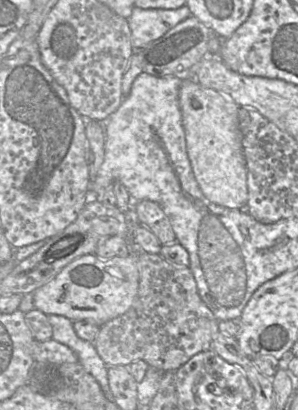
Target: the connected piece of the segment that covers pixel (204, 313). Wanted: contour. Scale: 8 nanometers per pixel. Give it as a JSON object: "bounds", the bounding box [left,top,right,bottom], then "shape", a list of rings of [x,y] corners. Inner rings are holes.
{"bounds":[92,251,219,372],"shape":[[[141,251],[137,268],[139,285],[131,307],[100,326],[92,342],[103,362],[111,367],[142,360],[161,372],[174,372],[197,353],[211,350],[219,321],[199,296],[190,268],[173,265],[159,254]]]}

